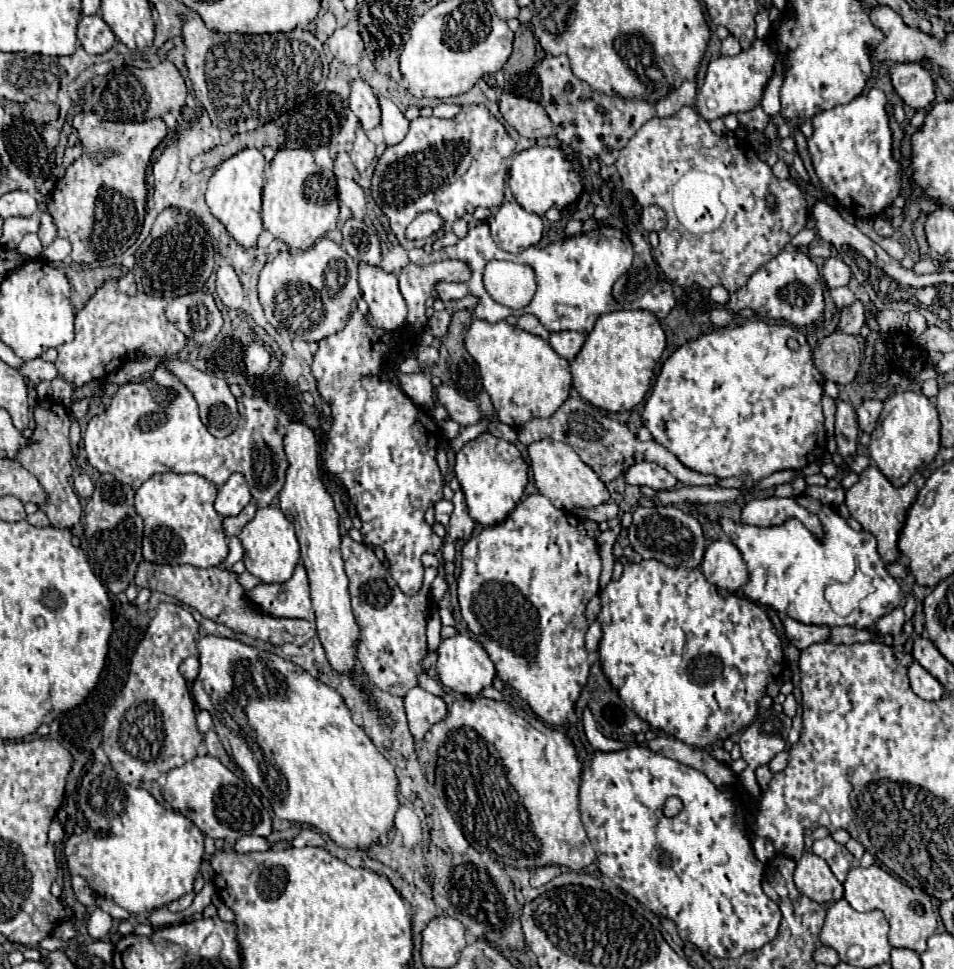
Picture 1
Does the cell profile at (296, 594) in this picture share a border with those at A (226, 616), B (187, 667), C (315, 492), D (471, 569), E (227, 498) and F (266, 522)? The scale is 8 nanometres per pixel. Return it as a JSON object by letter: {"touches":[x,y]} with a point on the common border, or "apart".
{"A":{"touches":[273,616]},"B":"apart","C":{"touches":[308,588]},"D":"apart","E":"apart","F":{"touches":[281,582]}}

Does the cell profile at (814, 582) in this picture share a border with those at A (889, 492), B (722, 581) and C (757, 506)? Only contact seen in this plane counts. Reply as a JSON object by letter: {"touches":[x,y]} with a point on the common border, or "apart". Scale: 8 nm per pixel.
{"A":{"touches":[876,545]},"B":{"touches":[743,560]},"C":{"touches":[795,518]}}

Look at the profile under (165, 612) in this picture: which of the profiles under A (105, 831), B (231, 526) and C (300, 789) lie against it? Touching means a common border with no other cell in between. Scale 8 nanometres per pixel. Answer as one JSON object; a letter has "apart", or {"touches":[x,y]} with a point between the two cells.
{"A":{"touches":[122,780]},"B":"apart","C":{"touches":[192,698]}}

